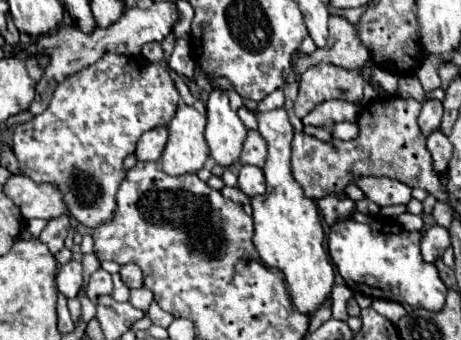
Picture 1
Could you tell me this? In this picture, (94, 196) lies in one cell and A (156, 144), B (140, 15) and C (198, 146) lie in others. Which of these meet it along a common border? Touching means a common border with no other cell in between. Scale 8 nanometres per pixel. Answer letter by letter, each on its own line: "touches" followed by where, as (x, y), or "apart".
A: touches (143, 133)
B: touches (81, 69)
C: touches (173, 113)

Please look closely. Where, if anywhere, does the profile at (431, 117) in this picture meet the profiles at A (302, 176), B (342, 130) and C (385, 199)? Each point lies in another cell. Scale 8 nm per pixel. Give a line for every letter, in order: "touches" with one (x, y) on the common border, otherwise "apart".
A: touches (418, 122)
B: apart
C: apart

